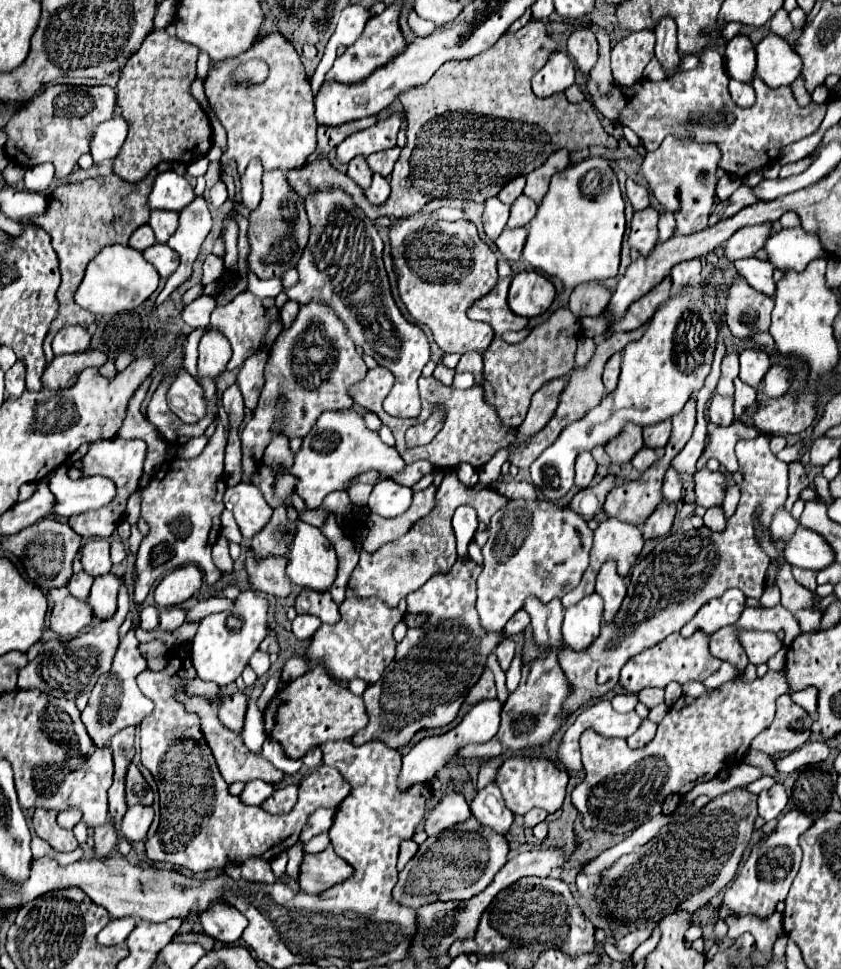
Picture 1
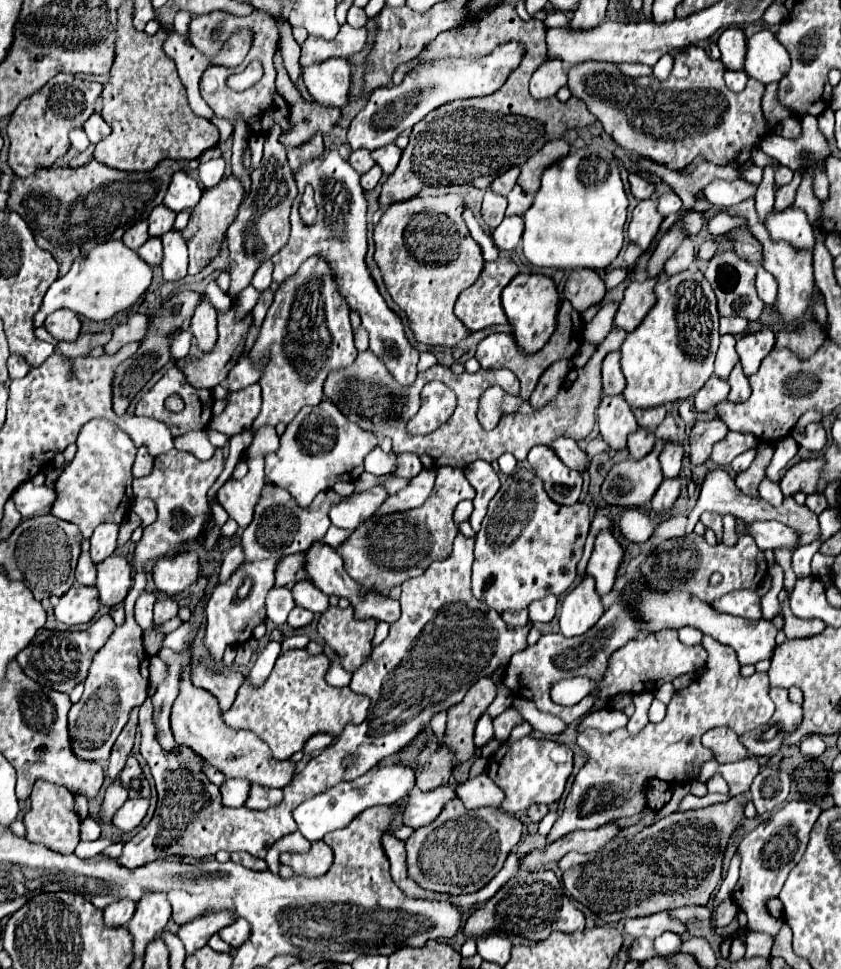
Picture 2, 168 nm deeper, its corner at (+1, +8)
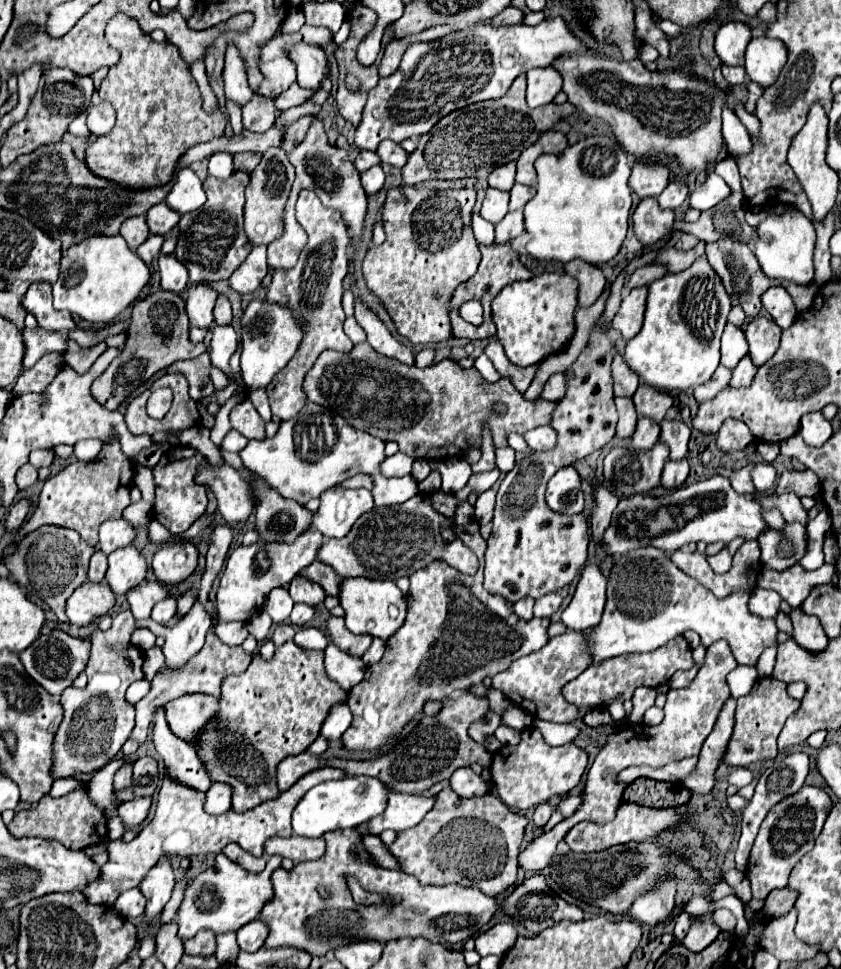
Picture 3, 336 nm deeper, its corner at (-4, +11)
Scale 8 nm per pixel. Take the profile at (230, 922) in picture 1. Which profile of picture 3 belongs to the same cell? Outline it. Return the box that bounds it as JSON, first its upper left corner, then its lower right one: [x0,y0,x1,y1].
[237,918,267,952]

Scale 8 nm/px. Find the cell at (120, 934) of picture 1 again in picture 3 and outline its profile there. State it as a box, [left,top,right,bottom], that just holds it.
[113,888,145,918]

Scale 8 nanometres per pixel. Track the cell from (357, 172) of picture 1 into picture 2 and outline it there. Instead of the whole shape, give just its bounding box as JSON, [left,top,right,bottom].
[348,149,376,175]

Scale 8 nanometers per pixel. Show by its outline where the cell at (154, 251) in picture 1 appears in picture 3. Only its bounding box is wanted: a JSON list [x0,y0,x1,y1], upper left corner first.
[137,236,165,264]

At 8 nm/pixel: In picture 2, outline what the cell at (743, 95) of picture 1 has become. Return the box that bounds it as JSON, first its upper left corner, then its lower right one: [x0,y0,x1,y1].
[724,71,748,91]

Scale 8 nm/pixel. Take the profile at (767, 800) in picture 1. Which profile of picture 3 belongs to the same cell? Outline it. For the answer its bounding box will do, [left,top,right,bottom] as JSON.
[735,752,809,870]

